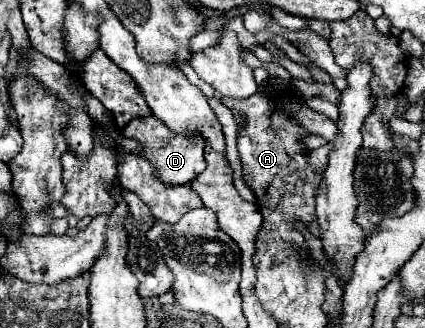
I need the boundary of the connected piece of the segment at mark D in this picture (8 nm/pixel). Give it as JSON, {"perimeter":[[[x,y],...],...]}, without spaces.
{"perimeter":[[[155,116],[149,118],[135,118],[125,126],[125,136],[137,140],[143,146],[143,158],[149,160],[153,166],[155,178],[161,180],[163,184],[171,186],[181,186],[189,184],[197,174],[203,172],[205,168],[205,158],[203,158],[203,140],[189,140],[185,136],[173,134],[163,122],[159,122]]]}

